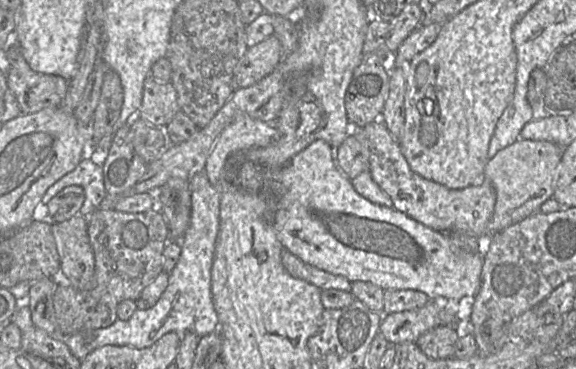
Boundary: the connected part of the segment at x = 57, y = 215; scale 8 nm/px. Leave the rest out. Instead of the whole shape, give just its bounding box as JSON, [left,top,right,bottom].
[47,186,85,223]

